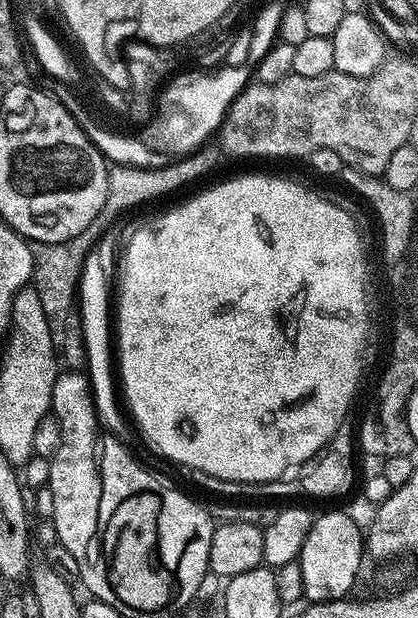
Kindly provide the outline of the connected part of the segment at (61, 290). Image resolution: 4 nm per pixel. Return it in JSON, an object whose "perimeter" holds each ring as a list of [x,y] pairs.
{"perimeter":[[[204,145],[184,155],[183,158],[176,158],[161,167],[112,166],[107,172],[109,193],[105,197],[105,205],[101,205],[101,213],[93,217],[89,229],[85,229],[69,241],[34,244],[33,286],[37,289],[37,297],[41,297],[41,306],[45,308],[45,321],[49,321],[49,337],[53,337],[53,349],[64,368],[82,368],[87,358],[83,349],[83,326],[79,320],[77,306],[79,275],[83,272],[85,257],[91,252],[92,247],[98,244],[101,236],[107,233],[111,222],[122,211],[127,211],[130,207],[145,202],[146,199],[155,199],[158,195],[171,195],[174,191],[181,190],[186,183],[209,174],[218,165],[219,155],[221,156],[220,148],[211,146]]]}

